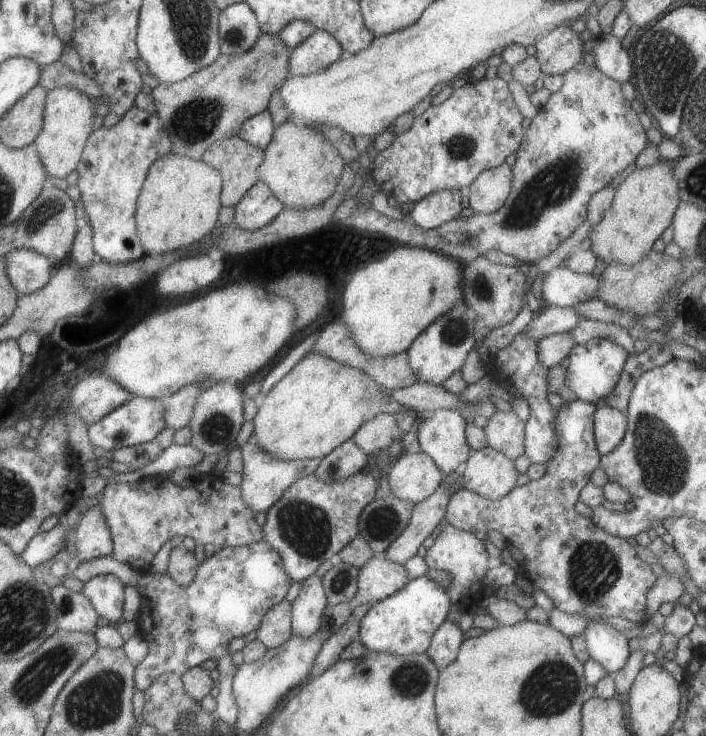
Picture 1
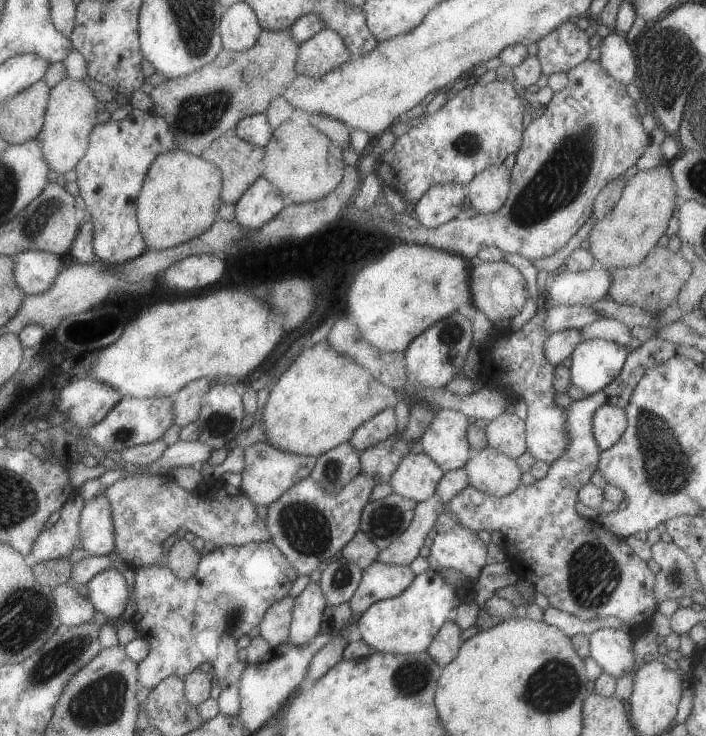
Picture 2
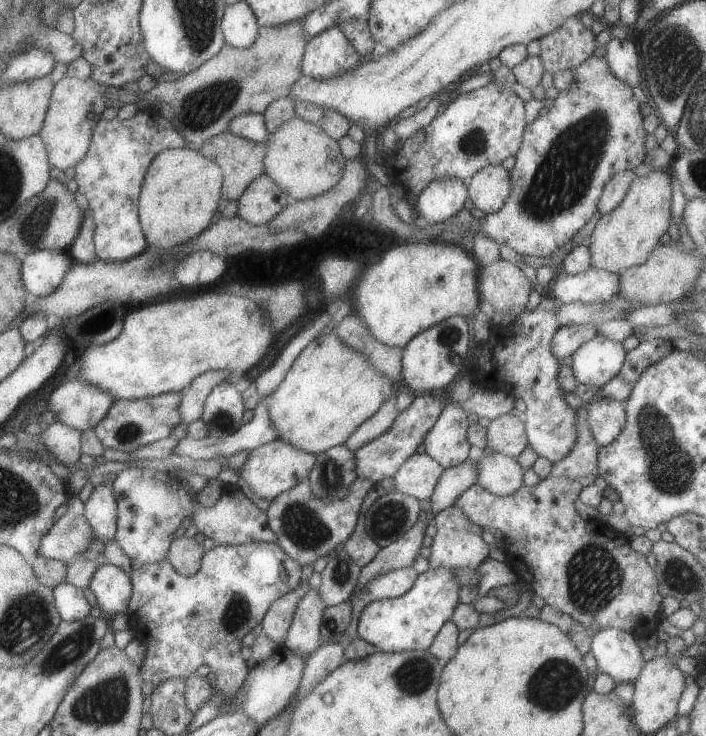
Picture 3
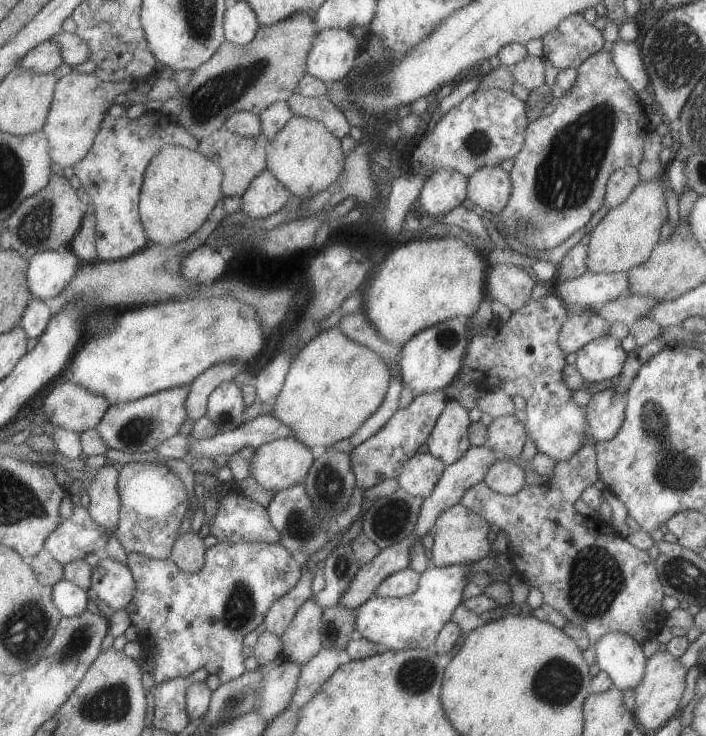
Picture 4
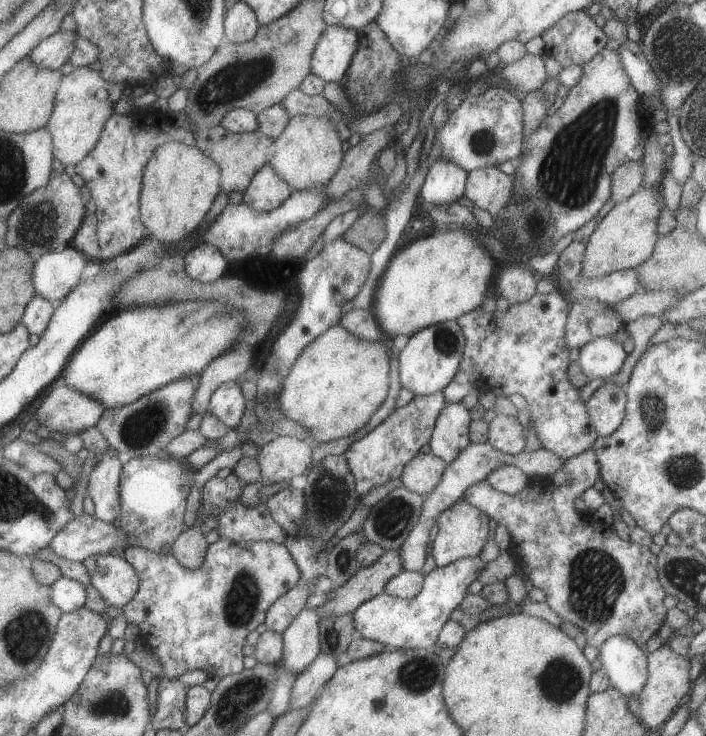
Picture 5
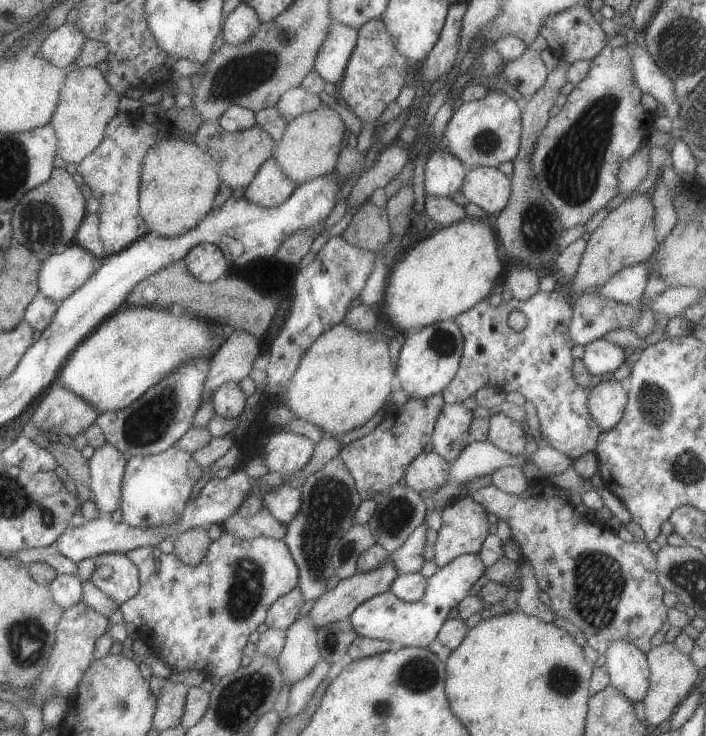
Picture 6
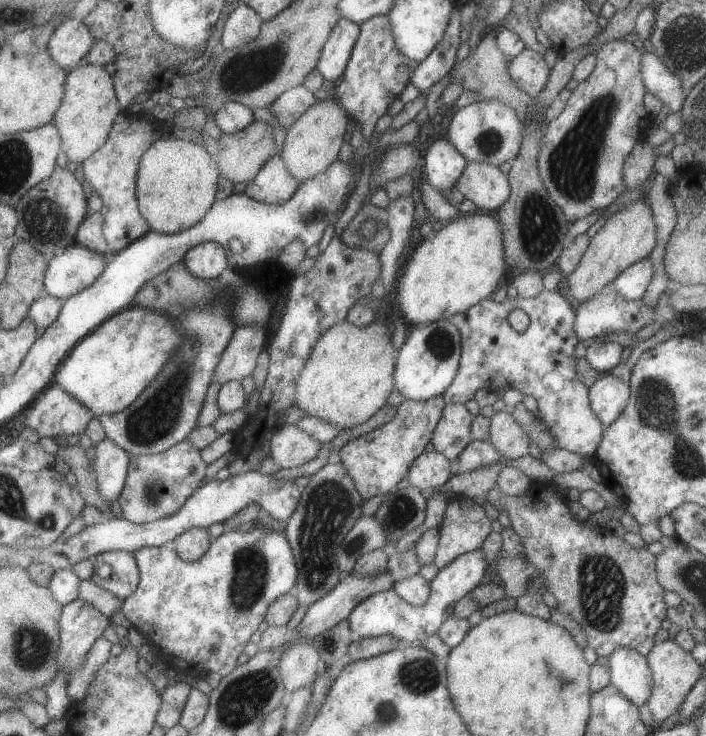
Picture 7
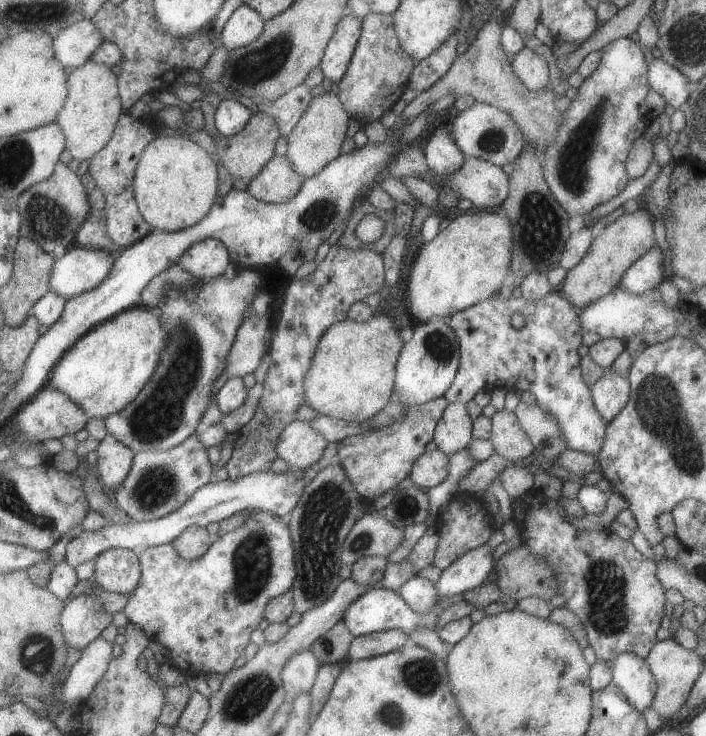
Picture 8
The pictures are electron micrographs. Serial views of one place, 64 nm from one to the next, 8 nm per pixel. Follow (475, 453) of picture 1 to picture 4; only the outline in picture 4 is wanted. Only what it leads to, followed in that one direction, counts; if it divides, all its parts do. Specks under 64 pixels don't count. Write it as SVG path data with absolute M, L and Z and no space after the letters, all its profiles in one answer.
M499 455L482 481L497 494L512 495L526 485L523 472L515 460Z

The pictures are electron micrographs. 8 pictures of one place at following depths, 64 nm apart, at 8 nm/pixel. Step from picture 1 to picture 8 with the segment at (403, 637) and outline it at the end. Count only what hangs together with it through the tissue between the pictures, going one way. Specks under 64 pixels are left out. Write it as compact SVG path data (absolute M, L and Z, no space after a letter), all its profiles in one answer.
M486 544L476 547L463 554L460 558L457 558L450 566L441 571L439 580L434 584L437 600L434 606L437 609L432 607L426 612L413 611L395 591L384 589L383 587L379 589L371 587L347 608L347 611L343 614L342 622L353 637L366 636L389 630L400 631L409 636L410 632L420 627L433 631L436 628L438 614L441 612L438 601L450 597L455 599L457 596L461 596L467 592L467 590L484 584L493 566L492 553L493 549L489 549Z

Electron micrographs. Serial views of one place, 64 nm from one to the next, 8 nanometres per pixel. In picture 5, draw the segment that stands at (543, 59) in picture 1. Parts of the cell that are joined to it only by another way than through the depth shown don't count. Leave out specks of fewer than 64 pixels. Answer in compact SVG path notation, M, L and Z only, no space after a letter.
M585 9L563 14L551 28L541 32L540 37L544 42L544 51L549 56L553 56L561 68L589 62L597 52L604 49L605 42L608 39L601 28L597 27L593 19L588 16Z

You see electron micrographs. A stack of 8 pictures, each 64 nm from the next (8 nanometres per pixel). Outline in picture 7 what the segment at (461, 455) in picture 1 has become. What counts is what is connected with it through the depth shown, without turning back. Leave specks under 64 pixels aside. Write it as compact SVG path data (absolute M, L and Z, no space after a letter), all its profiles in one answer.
M447 404L432 433L430 442L434 451L443 454L451 462L472 442L470 436L471 415L464 404Z

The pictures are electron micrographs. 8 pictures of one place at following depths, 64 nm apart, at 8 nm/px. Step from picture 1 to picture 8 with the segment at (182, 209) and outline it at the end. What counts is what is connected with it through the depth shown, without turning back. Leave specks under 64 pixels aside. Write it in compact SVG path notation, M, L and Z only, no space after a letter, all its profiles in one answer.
M159 136L141 152L133 185L136 206L151 230L181 231L206 216L218 196L217 160L187 136Z

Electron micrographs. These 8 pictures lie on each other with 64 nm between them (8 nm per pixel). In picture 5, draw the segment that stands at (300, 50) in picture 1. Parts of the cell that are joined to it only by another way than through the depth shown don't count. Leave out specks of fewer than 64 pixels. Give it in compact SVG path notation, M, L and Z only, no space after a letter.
M326 26L311 54L310 70L326 82L342 84L357 48L356 30L343 26Z

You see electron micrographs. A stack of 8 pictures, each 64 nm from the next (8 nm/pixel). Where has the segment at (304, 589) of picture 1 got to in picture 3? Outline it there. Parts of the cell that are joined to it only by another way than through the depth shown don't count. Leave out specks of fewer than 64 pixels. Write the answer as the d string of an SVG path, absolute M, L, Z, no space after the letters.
M309 587L305 596L299 600L281 645L304 659L322 645L320 626L324 606L317 592Z

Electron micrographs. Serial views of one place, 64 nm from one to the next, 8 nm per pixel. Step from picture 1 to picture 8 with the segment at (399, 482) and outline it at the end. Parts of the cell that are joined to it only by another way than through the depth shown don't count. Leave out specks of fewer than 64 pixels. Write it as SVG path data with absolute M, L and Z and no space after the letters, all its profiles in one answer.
M436 449L423 452L414 462L409 472L409 480L415 487L431 489L438 486L448 476L448 457Z

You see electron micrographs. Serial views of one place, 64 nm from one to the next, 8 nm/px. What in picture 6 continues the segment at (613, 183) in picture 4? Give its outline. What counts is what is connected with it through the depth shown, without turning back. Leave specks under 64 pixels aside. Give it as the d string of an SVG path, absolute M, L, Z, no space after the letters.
M644 142L629 159L626 159L618 169L616 177L616 192L625 196L636 190L636 187L645 179L648 172L648 148Z

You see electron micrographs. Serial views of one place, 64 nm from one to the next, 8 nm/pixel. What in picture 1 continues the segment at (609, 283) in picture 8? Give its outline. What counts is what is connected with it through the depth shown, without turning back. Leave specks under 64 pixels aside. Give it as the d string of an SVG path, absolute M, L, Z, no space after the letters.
M659 160L650 167L643 168L637 165L616 187L613 202L603 218L595 226L591 226L588 233L591 252L603 260L605 265L631 266L639 262L672 221L675 209L681 201L678 192L672 162Z

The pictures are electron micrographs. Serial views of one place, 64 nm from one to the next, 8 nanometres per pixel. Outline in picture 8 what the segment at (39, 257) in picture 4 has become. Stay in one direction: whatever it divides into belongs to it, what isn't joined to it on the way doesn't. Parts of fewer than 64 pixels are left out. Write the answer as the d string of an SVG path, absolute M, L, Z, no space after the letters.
M73 244L65 254L55 258L48 275L48 289L63 299L75 297L87 290L97 287L110 272L113 254L98 249L89 249Z

